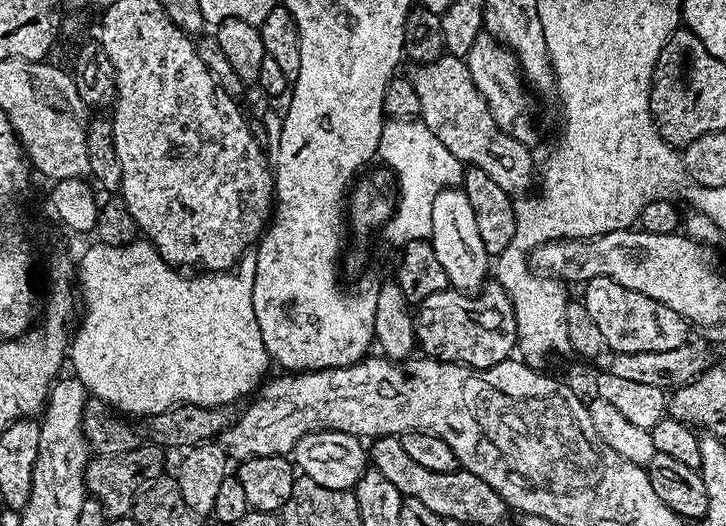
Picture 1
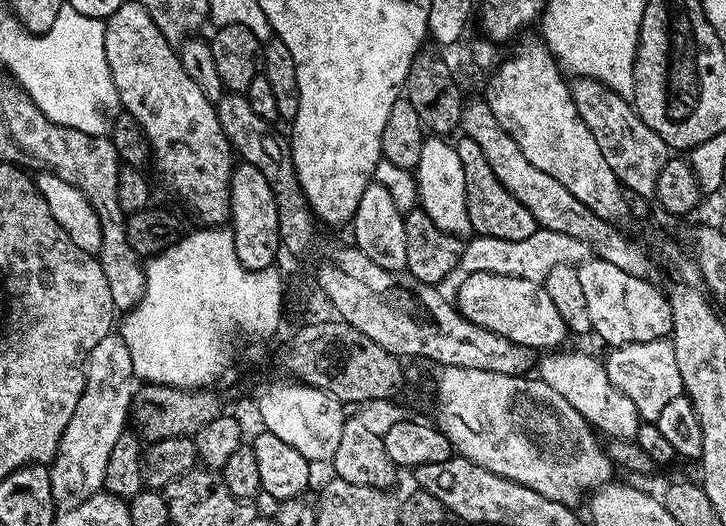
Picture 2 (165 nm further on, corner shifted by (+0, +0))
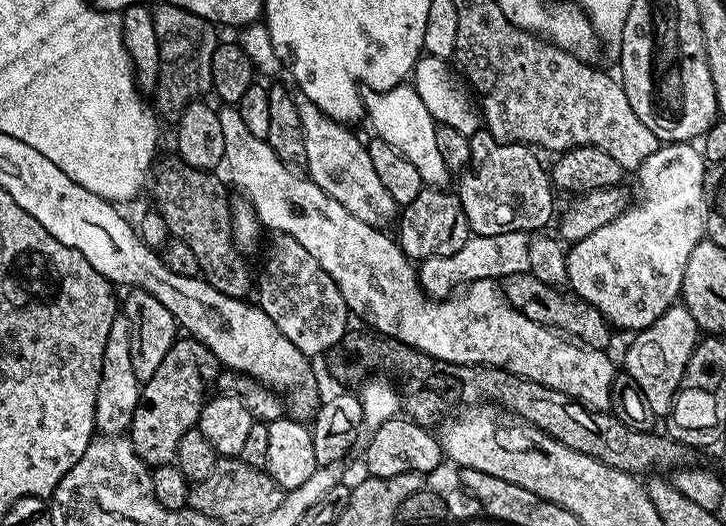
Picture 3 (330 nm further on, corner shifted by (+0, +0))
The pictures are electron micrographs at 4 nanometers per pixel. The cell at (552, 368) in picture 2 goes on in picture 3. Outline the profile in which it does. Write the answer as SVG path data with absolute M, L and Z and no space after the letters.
M236 106L221 107L219 114L224 143L223 163L226 168L228 166L227 179L231 187L235 191L237 188L240 191L237 193L248 200L254 214L267 231L269 228L272 234L294 238L294 242L301 244L314 257L314 262L318 262L318 266L322 266L322 270L326 270L326 274L334 278L334 286L338 286L349 313L355 319L357 316L370 327L377 328L372 330L381 337L399 340L409 348L424 352L444 364L487 364L489 368L501 368L542 386L562 390L562 394L566 394L571 400L577 400L598 412L611 409L614 369L607 351L573 342L544 324L526 318L509 306L503 287L495 280L476 280L459 294L440 299L429 298L421 289L417 265L409 260L393 237L391 240L387 236L387 231L362 222L362 218L354 218L354 214L350 214L350 210L346 210L342 202L330 198L330 194L326 194L326 190L319 188L307 175L300 173L299 176L292 172L296 170L285 164L278 154L274 154L267 139L256 138L246 130Z

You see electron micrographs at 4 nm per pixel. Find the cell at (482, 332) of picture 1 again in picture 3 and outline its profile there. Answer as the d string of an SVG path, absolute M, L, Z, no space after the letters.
M529 271L503 277L502 287L509 306L521 312L526 318L544 324L589 348L604 350L609 347L608 339L614 335L614 332L608 320L598 309L590 306L580 296L568 290L546 286L546 282L538 282L538 278L534 278Z

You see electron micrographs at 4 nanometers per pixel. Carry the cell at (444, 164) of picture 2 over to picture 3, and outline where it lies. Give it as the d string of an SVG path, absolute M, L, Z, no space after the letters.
M411 83L399 84L385 92L369 91L363 97L363 102L366 120L372 123L372 128L376 131L373 133L379 139L390 142L390 146L394 146L394 150L398 150L403 156L410 158L410 162L414 162L414 166L418 166L418 174L422 174L422 182L426 186L447 185L444 183L450 179L450 173L446 168L446 163L442 162L441 152L437 147L436 119L430 114L430 110L426 110L426 102L422 102L422 98L418 98Z

